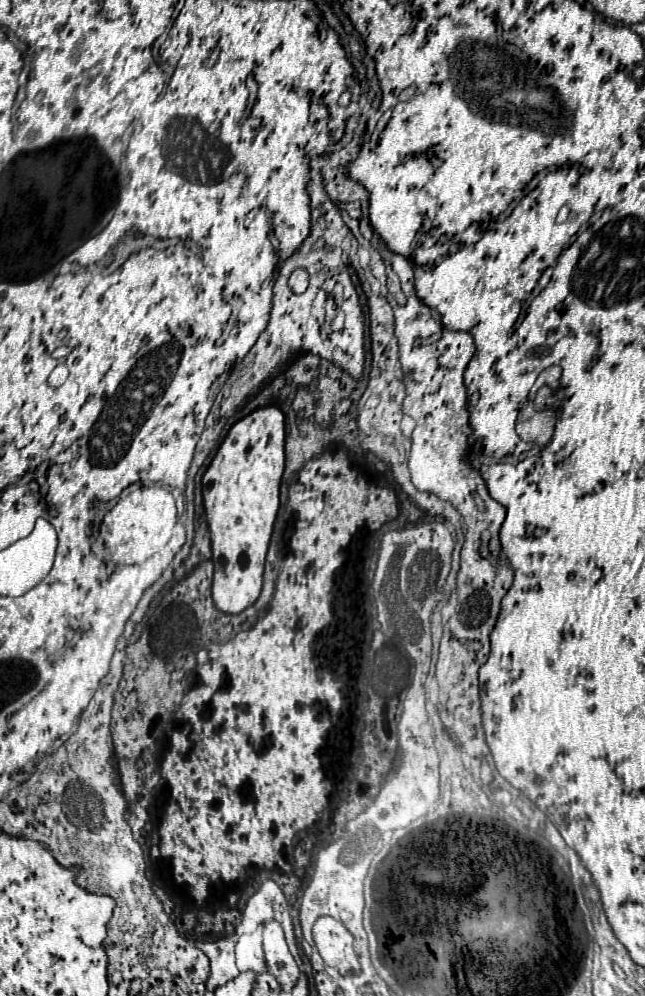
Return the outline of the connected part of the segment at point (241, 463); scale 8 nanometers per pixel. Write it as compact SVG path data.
M260 407L236 421L228 435L224 437L218 453L202 475L202 497L208 519L208 529L212 535L212 563L214 563L214 581L212 597L220 611L240 613L252 605L262 589L262 573L268 541L272 535L274 519L280 507L280 479L284 471L284 415L278 407Z

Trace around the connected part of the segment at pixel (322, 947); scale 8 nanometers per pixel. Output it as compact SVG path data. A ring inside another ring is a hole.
M320 917L312 927L312 937L326 965L338 969L342 975L360 969L358 953L354 951L354 939L340 921L332 917Z

